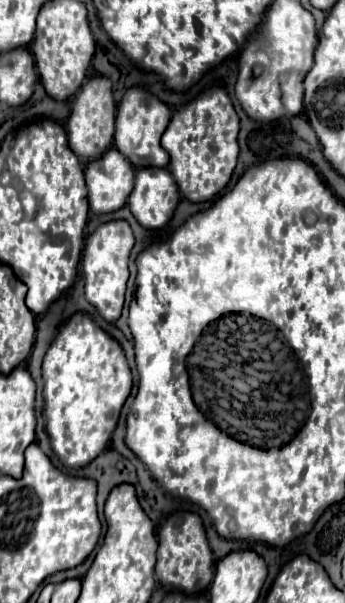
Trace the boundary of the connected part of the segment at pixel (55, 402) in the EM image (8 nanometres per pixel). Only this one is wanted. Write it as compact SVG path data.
M76 313L50 345L42 377L46 431L52 451L66 467L86 467L108 449L122 405L132 391L132 373L124 351L86 313Z

